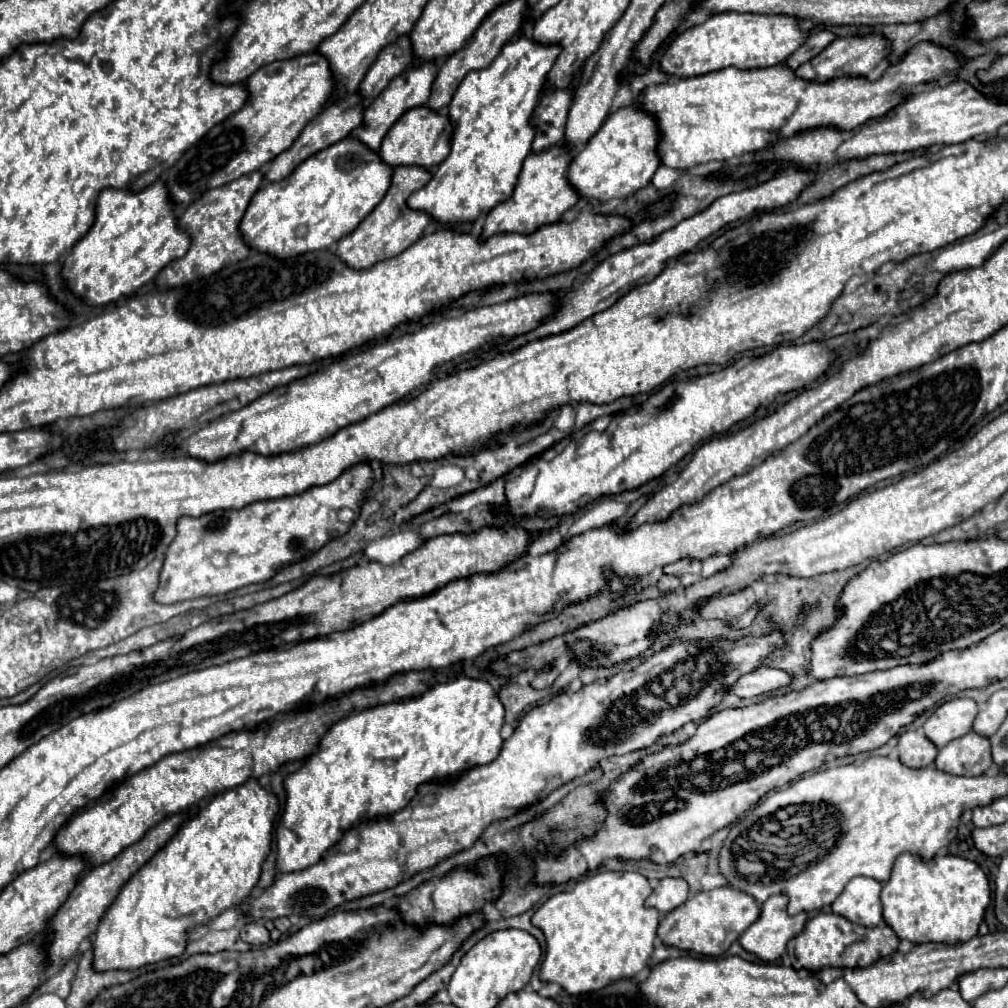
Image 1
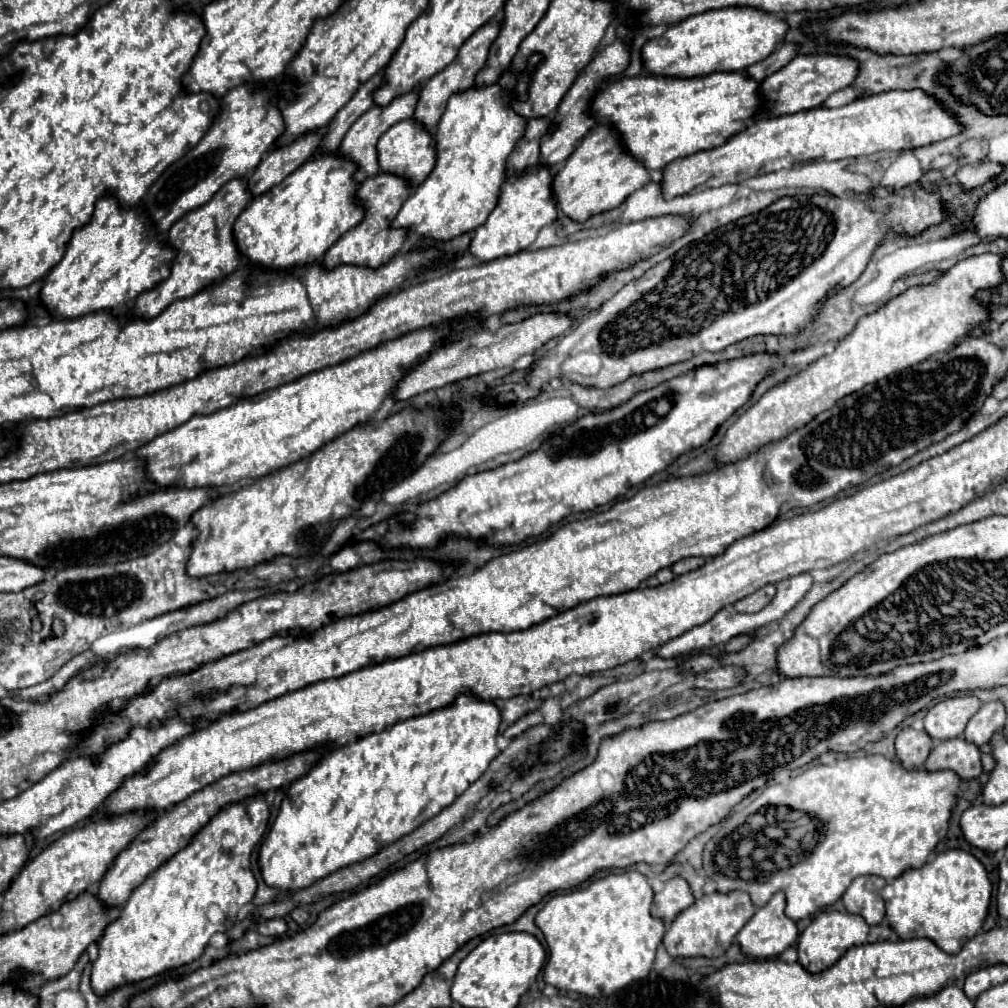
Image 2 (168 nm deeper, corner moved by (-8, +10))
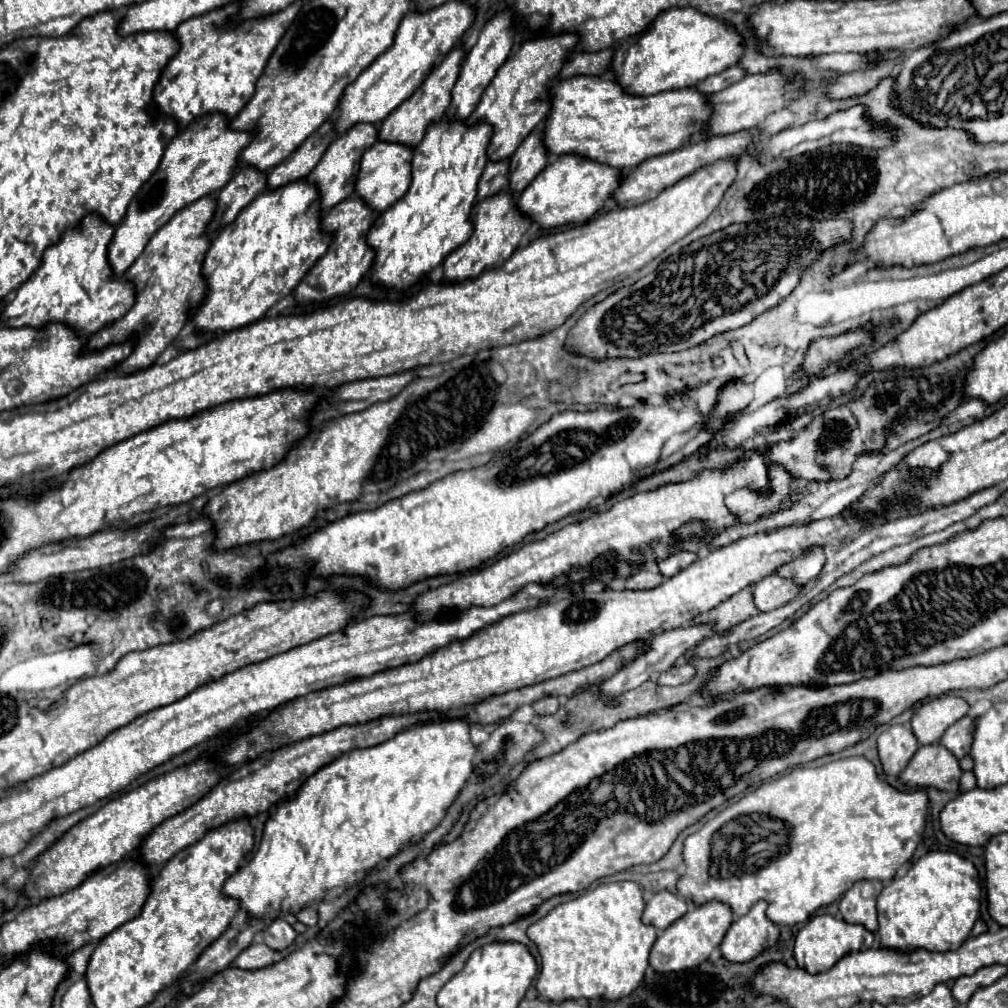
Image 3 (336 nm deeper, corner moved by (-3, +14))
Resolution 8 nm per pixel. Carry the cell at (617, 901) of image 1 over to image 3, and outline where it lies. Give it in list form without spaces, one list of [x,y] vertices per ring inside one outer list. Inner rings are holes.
[[[617,881],[597,885],[577,895],[571,901],[559,903],[543,919],[529,925],[527,935],[533,939],[541,953],[541,973],[537,979],[537,991],[551,1001],[565,999],[621,999],[629,995],[643,979],[649,967],[649,951],[657,939],[653,925],[641,923],[645,899],[643,889],[635,881]]]

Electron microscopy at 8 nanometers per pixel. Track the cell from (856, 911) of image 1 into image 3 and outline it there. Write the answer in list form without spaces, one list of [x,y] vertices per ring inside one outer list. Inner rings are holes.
[[[857,881],[839,901],[839,911],[847,923],[861,923],[869,931],[877,931],[875,901],[881,893],[881,881]]]

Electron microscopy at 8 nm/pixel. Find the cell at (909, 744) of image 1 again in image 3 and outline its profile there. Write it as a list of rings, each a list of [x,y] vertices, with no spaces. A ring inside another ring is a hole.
[[[891,725],[889,729],[885,729],[879,735],[877,745],[883,769],[889,775],[899,775],[919,747],[913,731],[903,725]]]

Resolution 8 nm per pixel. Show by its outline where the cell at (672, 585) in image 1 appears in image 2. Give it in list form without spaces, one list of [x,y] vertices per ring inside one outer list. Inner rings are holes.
[[[662,569],[662,571],[658,571],[654,577],[650,577],[650,579],[646,581],[646,585],[648,585],[648,587],[656,587],[656,585],[668,583],[668,581],[672,581],[672,579],[674,579],[674,573],[672,573],[670,569]]]

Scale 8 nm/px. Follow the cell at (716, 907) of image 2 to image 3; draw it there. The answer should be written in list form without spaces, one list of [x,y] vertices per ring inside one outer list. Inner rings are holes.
[[[709,901],[705,905],[697,905],[693,911],[687,911],[681,919],[677,919],[673,925],[669,925],[667,929],[659,933],[649,955],[649,963],[659,973],[671,973],[671,971],[697,967],[723,941],[731,923],[733,923],[733,911],[729,909],[729,905],[721,901]]]

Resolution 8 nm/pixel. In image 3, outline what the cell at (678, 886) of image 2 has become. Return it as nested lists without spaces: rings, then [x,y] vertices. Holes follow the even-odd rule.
[[[661,889],[647,901],[643,911],[643,923],[653,925],[657,929],[665,929],[685,913],[687,913],[687,903],[679,895]]]

